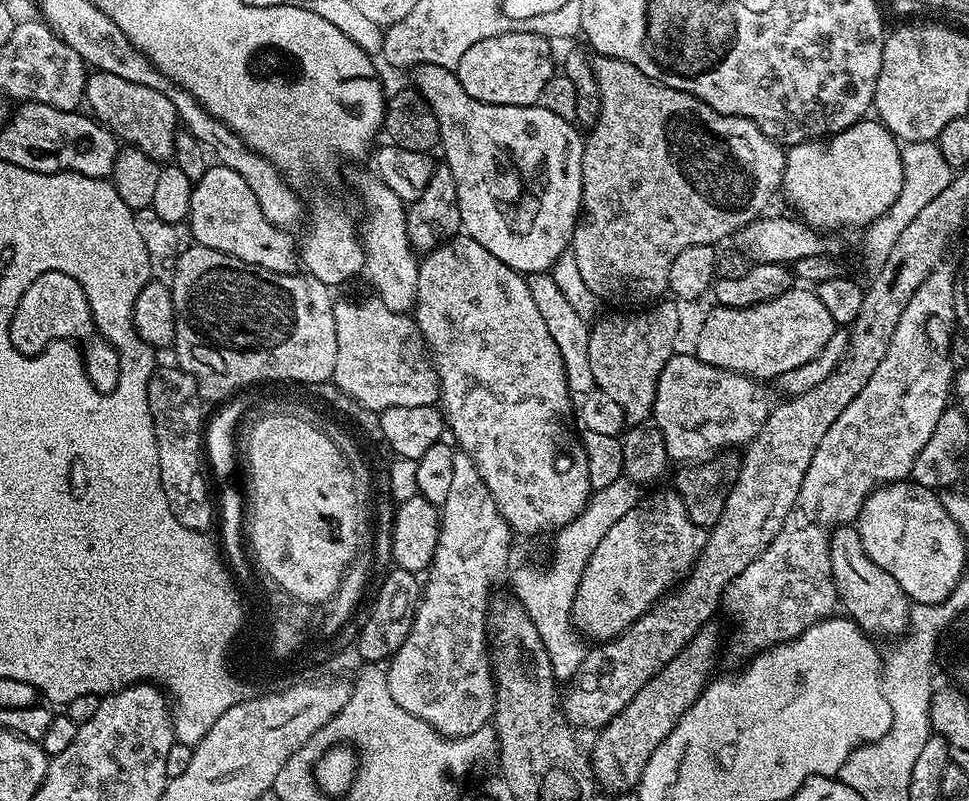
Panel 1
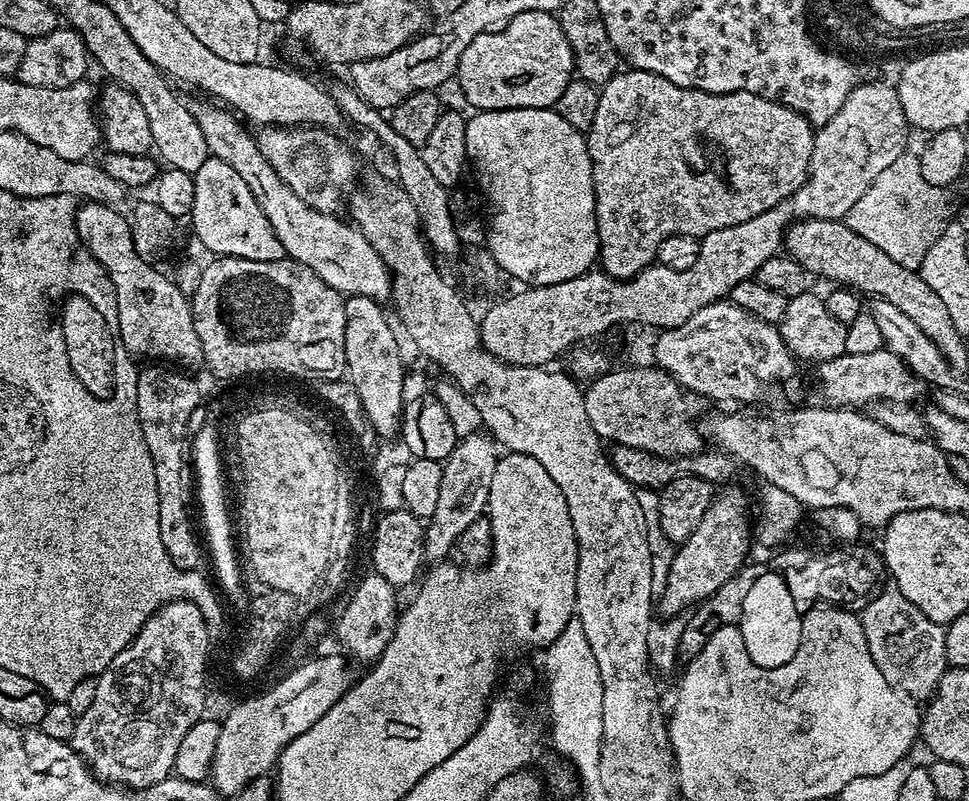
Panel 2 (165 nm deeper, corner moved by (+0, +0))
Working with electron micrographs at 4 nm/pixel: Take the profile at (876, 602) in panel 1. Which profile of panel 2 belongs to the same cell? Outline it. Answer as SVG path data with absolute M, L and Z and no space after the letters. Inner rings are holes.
M894 586L880 591L859 617L866 634L866 646L870 646L870 658L874 658L878 670L882 670L882 678L890 682L895 692L913 702L930 701L939 680L950 667L946 658L945 625L926 618L926 614Z

